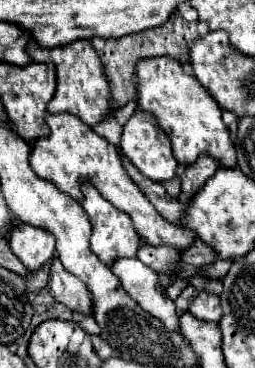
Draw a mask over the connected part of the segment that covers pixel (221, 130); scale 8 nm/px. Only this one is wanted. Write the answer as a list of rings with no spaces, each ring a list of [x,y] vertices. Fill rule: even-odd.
[[[169,57],[141,59],[141,63],[137,65],[137,89],[139,89],[139,107],[157,117],[159,127],[171,139],[177,163],[189,165],[185,167],[185,173],[181,177],[181,195],[193,199],[193,195],[209,181],[209,177],[213,177],[219,165],[227,169],[235,167],[235,145],[229,137],[227,125],[221,119],[219,103],[193,75],[185,73],[179,61]]]

